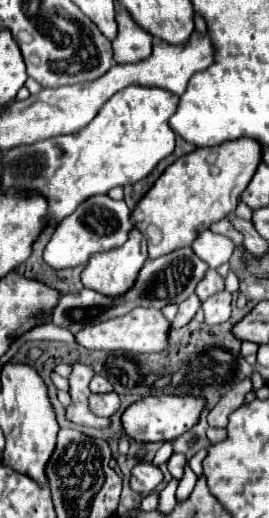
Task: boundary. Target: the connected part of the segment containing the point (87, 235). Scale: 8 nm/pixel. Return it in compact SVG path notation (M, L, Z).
M108 195L90 197L86 203L78 205L78 209L70 217L60 221L50 243L44 249L44 261L54 269L86 265L86 261L94 253L104 253L110 249L118 249L118 245L124 245L130 229L130 209L124 201L110 199Z

